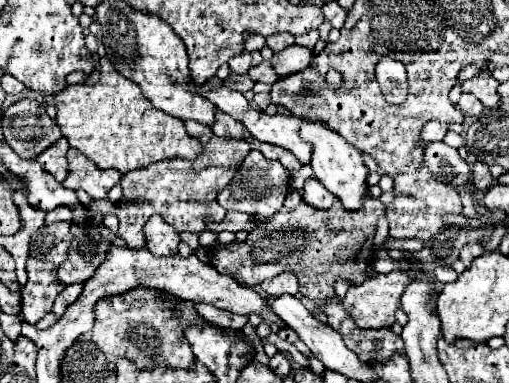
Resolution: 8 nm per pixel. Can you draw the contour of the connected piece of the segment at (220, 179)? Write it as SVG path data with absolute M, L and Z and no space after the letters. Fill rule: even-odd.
M187 122L187 132L191 132L193 138L197 138L203 144L203 154L209 156L209 164L203 168L193 168L191 162L187 160L163 160L149 164L147 168L127 172L121 178L121 188L123 190L137 190L135 200L125 200L121 198L115 204L115 214L119 218L119 230L117 236L127 242L129 248L141 250L145 248L145 238L143 238L143 228L145 222L157 212L163 216L163 220L171 226L179 226L179 232L191 232L191 234L201 234L207 226L207 222L221 222L225 218L225 210L217 202L219 190L223 190L237 166L243 162L243 158L249 154L251 146L245 140L229 140L229 138L219 138L211 132L209 126L203 126L199 122ZM161 180L161 182L159 182ZM165 180L173 180L171 184Z

